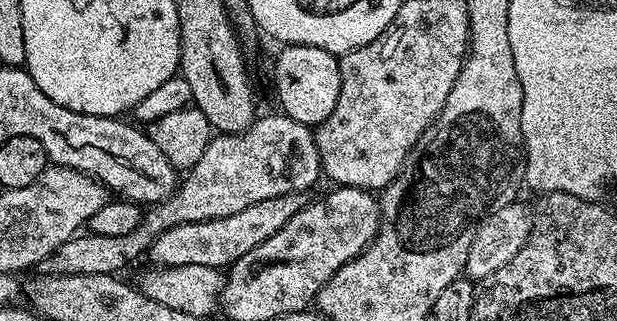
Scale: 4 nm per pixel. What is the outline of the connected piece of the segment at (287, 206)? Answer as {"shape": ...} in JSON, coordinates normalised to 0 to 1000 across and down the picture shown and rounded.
{"shape":[[[470,598],[449,617],[429,617],[429,629],[417,629],[404,642],[404,654],[391,654],[376,673],[326,692],[300,692],[290,704],[280,704],[277,717],[267,717],[267,729],[261,729],[245,757],[243,819],[266,835],[295,822],[324,822],[326,829],[345,829],[357,841],[366,838],[378,816],[384,816],[391,791],[404,791],[410,766],[449,729],[455,704],[462,704],[462,692],[475,679],[475,667],[491,651],[493,632],[493,614],[486,601]]]}

